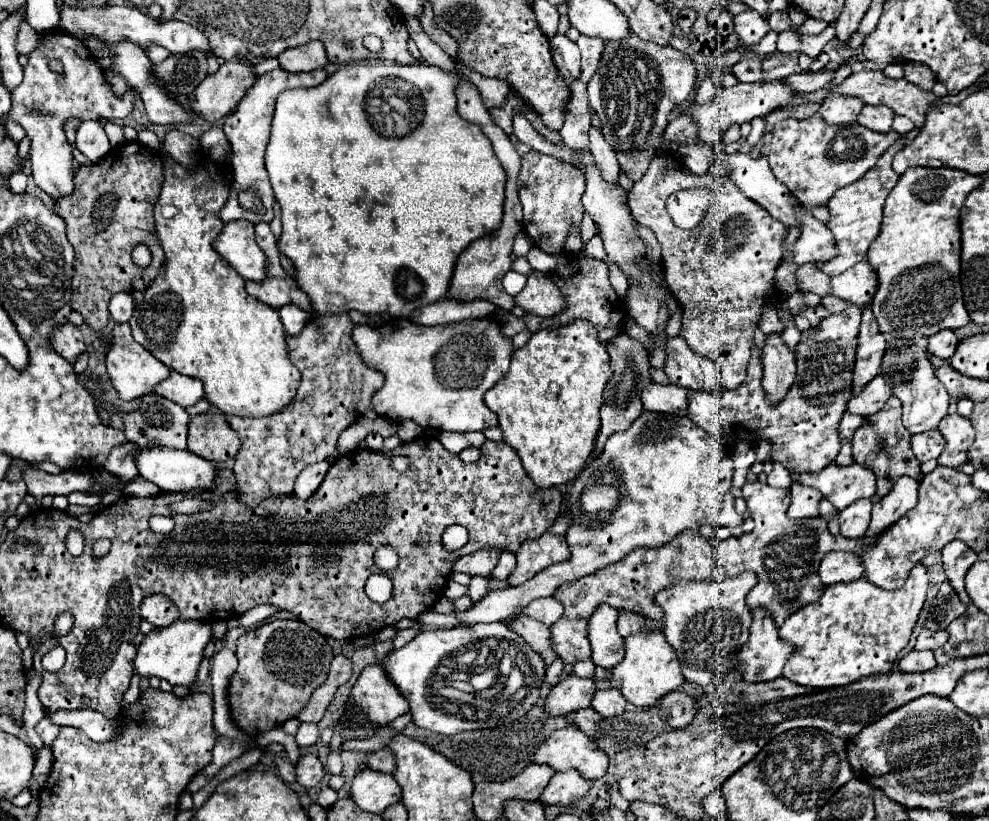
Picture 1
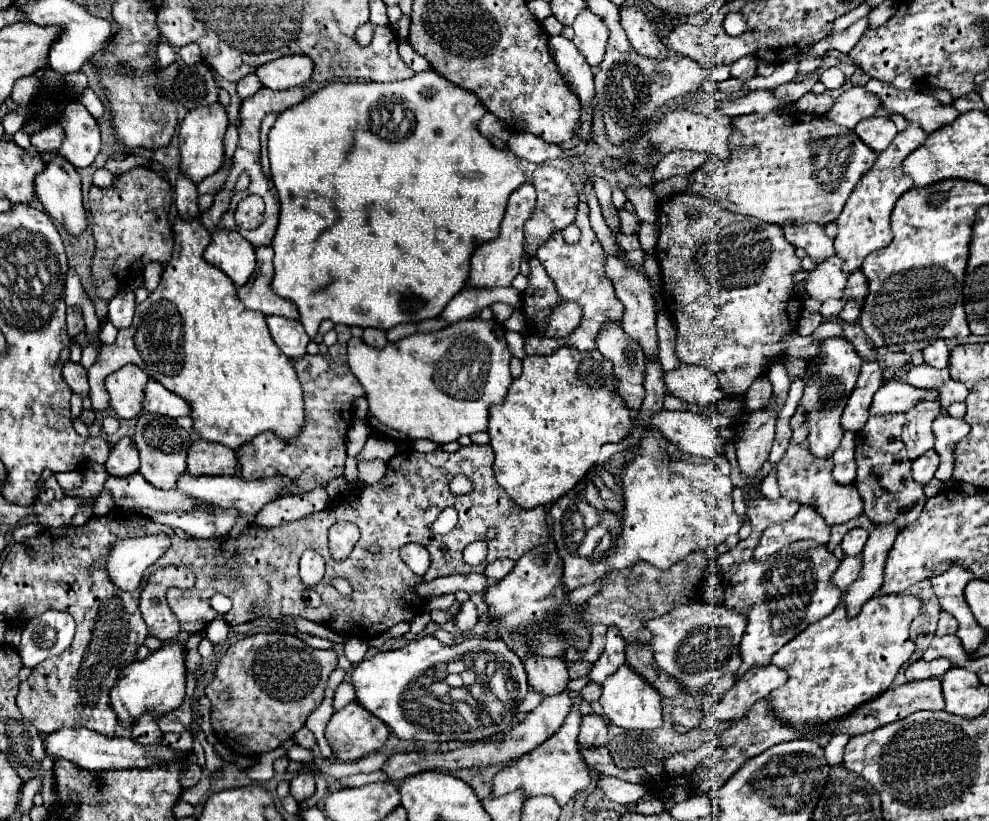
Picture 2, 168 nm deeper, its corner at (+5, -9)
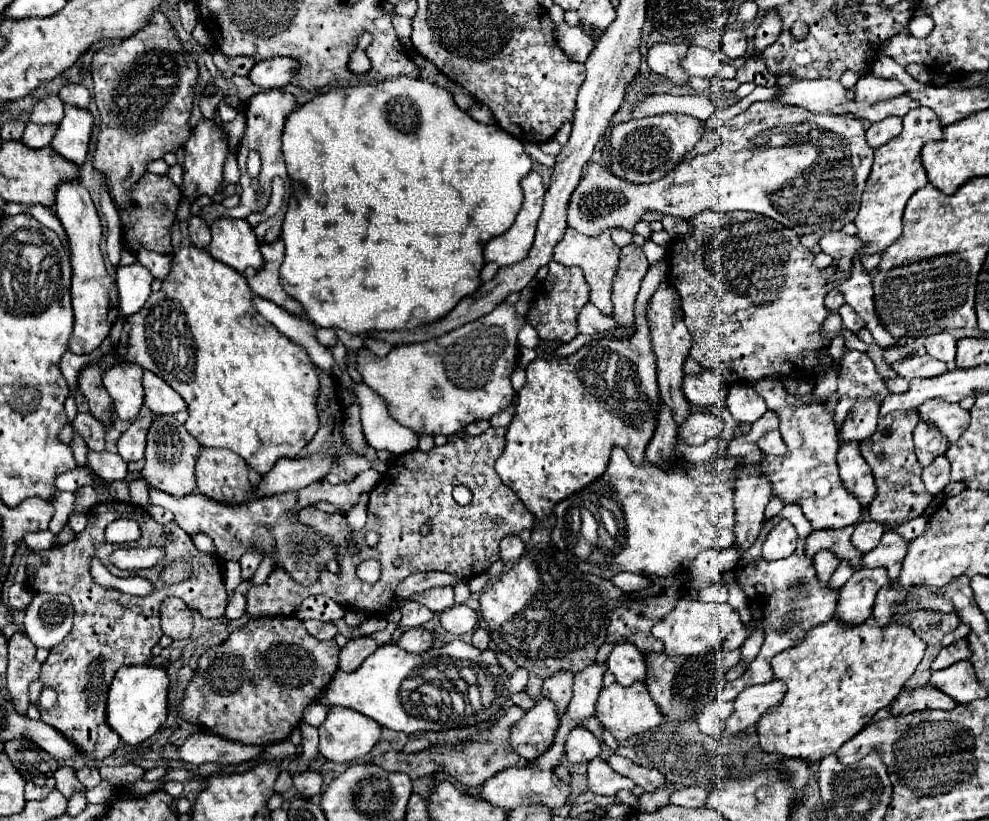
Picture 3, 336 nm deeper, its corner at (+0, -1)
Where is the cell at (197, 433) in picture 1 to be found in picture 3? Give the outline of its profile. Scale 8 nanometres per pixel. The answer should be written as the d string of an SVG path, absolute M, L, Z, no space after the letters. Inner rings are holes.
M201 447L195 475L197 489L215 501L241 503L251 499L247 463L229 449Z

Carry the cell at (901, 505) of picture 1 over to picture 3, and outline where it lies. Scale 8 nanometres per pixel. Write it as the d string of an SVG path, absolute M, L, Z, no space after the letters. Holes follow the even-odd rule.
M857 569L839 591L839 605L835 617L843 623L857 625L873 615L873 603L879 589L887 587L887 569Z

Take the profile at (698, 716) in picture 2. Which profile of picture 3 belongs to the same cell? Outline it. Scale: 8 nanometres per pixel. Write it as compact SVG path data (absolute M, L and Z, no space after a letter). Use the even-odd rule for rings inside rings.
M715 699L697 715L695 721L703 733L719 739L725 731L725 721L731 715L731 711L733 711L733 703L725 703L723 699Z

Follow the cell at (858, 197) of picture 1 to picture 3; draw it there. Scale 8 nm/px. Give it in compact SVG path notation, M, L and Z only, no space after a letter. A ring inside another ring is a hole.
M917 107L903 117L903 133L899 133L893 141L875 149L875 161L871 167L871 175L865 183L861 207L857 211L857 217L853 219L857 227L857 237L865 243L859 255L881 253L885 247L897 241L897 237L901 235L903 209L909 197L919 187L927 185L927 175L919 151L927 141L939 141L939 139L941 139L941 123L935 117L935 113L929 111L927 107Z

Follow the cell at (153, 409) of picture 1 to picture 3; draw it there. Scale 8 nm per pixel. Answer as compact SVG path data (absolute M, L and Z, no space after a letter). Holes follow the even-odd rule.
M157 415L147 431L147 451L141 477L149 481L155 489L161 489L171 495L187 495L195 491L195 461L201 451L201 445L173 415Z

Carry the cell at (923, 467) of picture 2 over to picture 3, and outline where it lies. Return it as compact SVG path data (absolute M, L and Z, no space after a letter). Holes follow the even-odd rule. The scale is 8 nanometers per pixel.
M945 455L937 457L937 461L931 461L927 467L923 467L923 475L921 475L925 489L931 495L937 495L939 491L945 489L945 485L951 481L949 479L949 459Z

